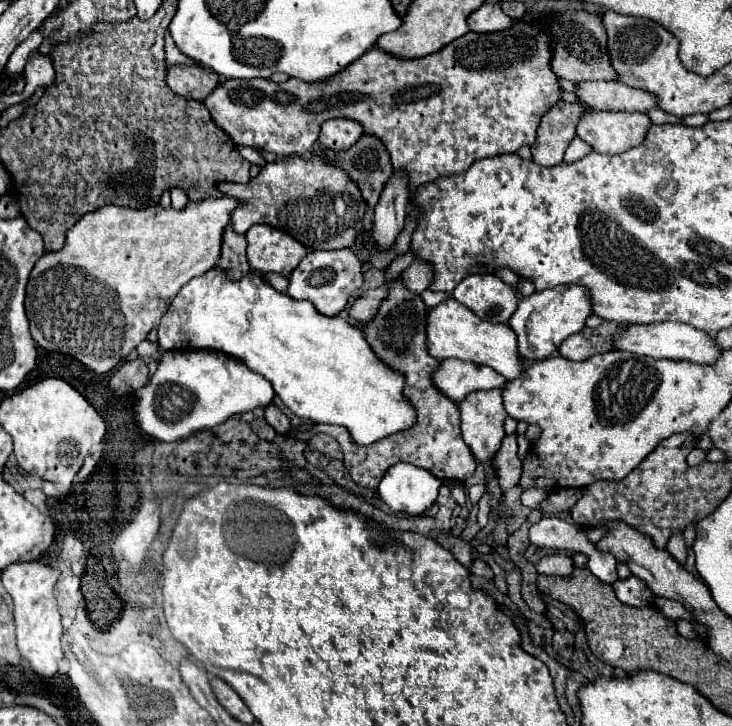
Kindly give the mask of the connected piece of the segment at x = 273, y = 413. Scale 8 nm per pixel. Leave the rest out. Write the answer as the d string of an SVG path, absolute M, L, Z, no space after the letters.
M268 405L268 407L266 407L266 421L268 421L280 435L290 433L290 429L292 429L288 417L286 417L282 411L278 411L274 405Z

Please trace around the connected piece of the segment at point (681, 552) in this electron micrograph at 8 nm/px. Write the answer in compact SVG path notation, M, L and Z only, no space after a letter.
M676 531L674 537L670 537L670 543L666 545L666 551L672 553L672 557L680 563L684 563L686 559L686 543L684 543L684 533Z

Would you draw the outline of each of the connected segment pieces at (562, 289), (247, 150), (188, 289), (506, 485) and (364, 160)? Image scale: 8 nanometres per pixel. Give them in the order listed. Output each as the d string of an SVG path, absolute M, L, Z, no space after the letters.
M560 285L524 297L518 305L518 311L510 317L508 325L516 331L518 351L522 359L546 359L558 351L564 339L582 331L590 315L592 315L590 291L582 289L582 285Z
M238 145L237 149L240 155L252 164L263 167L267 163L254 148Z
M212 267L204 275L192 279L178 291L166 315L160 319L158 345L164 351L212 349L242 359L252 371L258 371L272 383L276 395L294 415L314 423L344 425L358 445L370 445L414 423L414 409L402 395L404 377L388 369L372 353L358 327L352 327L342 317L318 315L314 305L276 291L260 273L248 273L234 281L230 271Z
M506 435L502 441L502 447L494 459L494 467L498 467L498 483L500 483L502 493L510 491L520 481L522 465L520 465L516 451L518 451L516 435Z
M362 135L362 139L350 149L340 153L324 149L324 155L348 171L348 175L358 183L362 197L368 201L368 207L374 209L386 179L392 175L390 157L380 141L370 135Z

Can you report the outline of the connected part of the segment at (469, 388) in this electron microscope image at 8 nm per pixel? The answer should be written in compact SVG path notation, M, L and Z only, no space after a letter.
M444 359L440 369L434 373L434 379L434 385L454 401L462 401L474 391L496 389L506 383L506 379L498 375L492 367L456 359Z

